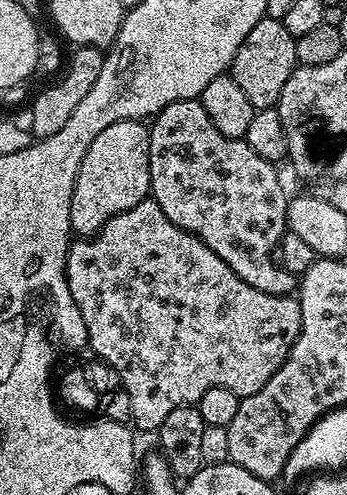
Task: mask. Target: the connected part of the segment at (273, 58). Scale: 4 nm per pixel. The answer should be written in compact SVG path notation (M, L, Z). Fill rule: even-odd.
M265 17L250 28L250 36L238 48L230 67L230 76L246 92L246 100L255 110L270 110L275 107L280 98L282 87L290 80L293 70L298 63L296 60L296 39L286 32L283 21L279 18Z

